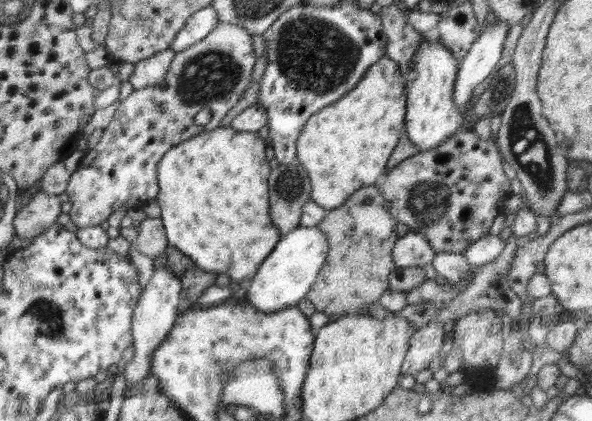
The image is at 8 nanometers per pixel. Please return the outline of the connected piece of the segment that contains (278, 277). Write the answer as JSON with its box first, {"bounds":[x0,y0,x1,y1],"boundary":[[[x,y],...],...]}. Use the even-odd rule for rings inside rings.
{"bounds":[244,226,328,312],"boundary":[[[298,226],[281,235],[272,253],[262,261],[252,280],[247,282],[244,299],[260,312],[276,312],[286,307],[294,307],[308,294],[319,270],[326,262],[328,241],[317,226]]]}

